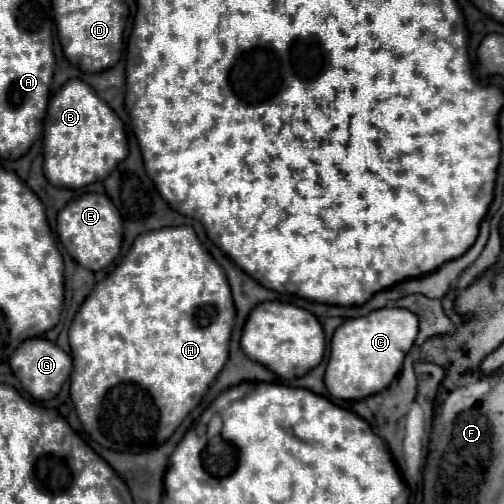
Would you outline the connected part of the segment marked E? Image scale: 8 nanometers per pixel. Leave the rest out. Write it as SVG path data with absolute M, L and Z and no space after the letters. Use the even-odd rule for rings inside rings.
M83 194L77 200L69 202L57 216L57 234L65 250L83 266L93 272L109 266L119 250L123 240L123 222L119 210L105 194Z

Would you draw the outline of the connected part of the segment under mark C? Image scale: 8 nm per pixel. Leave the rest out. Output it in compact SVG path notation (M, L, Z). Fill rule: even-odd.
M379 308L367 316L345 320L331 340L331 356L325 372L329 394L341 400L363 400L385 390L399 374L417 332L417 316L403 308Z

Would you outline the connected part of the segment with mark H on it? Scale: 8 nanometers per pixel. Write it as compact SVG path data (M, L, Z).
M177 226L177 228L161 228L151 230L135 238L133 248L123 258L123 262L117 266L113 274L109 274L103 282L95 286L95 290L85 298L81 304L71 328L69 328L69 344L71 344L71 356L73 356L73 372L71 372L71 400L75 404L77 416L85 428L85 432L99 442L101 446L115 450L115 452L151 452L157 446L161 446L185 420L185 416L201 402L203 394L211 386L211 382L217 378L217 374L223 370L225 362L229 360L229 340L231 330L235 322L235 306L229 282L225 278L223 268L213 260L213 256L201 246L195 230L191 226Z

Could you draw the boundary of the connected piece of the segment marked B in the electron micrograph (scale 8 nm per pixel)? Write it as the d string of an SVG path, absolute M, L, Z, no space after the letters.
M69 80L49 102L45 120L43 172L53 186L83 188L103 180L129 154L121 118L97 98L93 88L83 80Z

